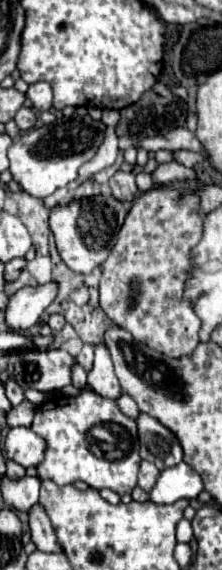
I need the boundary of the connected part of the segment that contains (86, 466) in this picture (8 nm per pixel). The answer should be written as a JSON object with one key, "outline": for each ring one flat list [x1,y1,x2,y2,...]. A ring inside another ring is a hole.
{"outline":[[83,388,75,398,59,396,47,404,41,404,35,412,31,428,47,442,45,462,37,466,41,480,53,480,61,486,83,480,95,490,109,488,119,496,131,494,131,490,137,486,141,462,137,424,119,410,117,400,103,398,91,388],[103,428,109,432,107,438,99,438]]}

